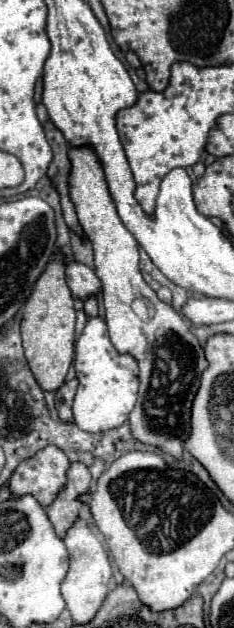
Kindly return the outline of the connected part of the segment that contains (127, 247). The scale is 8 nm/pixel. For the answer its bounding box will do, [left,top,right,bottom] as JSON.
[69,148,209,458]

